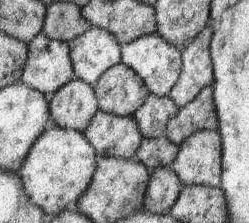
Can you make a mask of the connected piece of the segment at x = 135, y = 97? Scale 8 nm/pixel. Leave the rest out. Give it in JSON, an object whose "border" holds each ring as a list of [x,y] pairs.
{"border":[[[123,62],[106,71],[95,86],[100,110],[132,117],[151,95],[140,75]]]}

